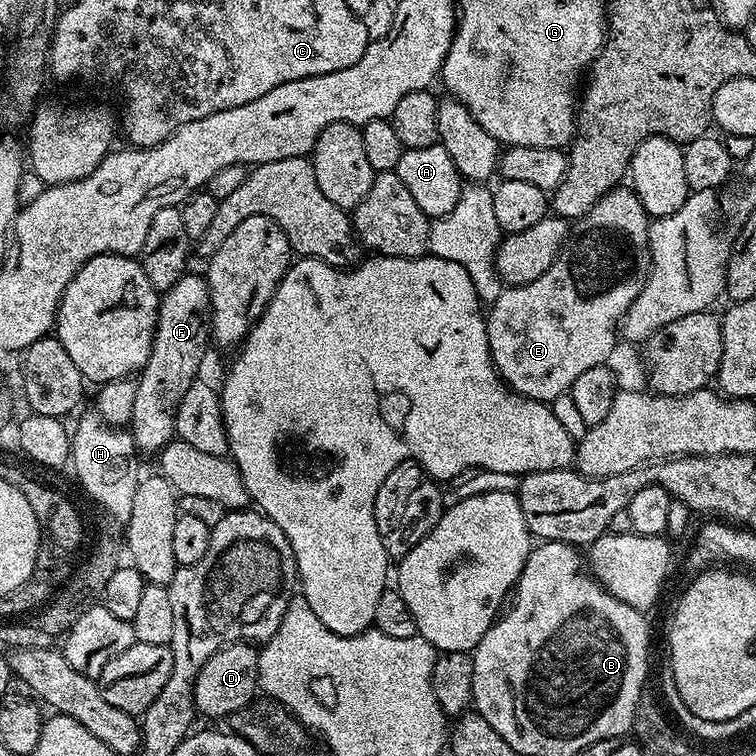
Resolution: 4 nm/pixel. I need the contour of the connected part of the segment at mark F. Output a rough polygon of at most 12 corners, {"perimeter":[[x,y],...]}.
{"perimeter":[[203,275],[160,296],[136,380],[132,437],[159,453],[201,375],[212,299]]}

